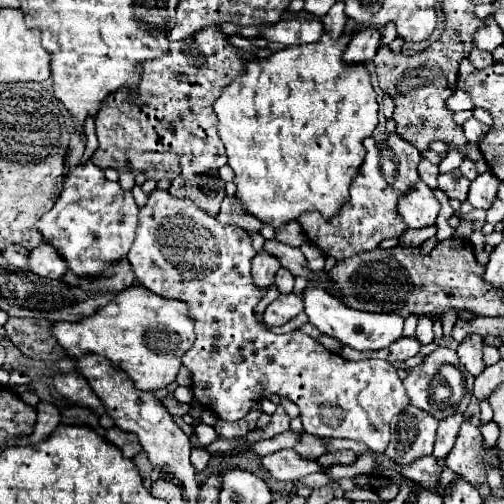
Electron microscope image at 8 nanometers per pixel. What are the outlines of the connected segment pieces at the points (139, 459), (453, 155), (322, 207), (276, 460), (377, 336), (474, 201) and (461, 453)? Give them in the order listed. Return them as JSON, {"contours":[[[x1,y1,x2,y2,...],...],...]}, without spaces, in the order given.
{"contours":[[[139,452,135,458,133,458,133,464,139,468,139,472,141,472,141,478,143,478,143,486,145,488,151,488,151,480,149,480,149,474,151,474,151,462,147,460,147,456,145,456,145,452]],[[449,146,449,150,447,150,447,158,441,160,439,170,441,170,441,172,451,172,451,170,459,168,459,164,463,162,463,158,465,158,465,156,457,150,457,146]],[[325,32,323,38,317,44,299,44,299,46,289,46,285,50,279,50,275,54,271,54,265,60,251,60,247,62,247,74,239,76,237,80,233,80,233,84,229,84,229,88,225,88,219,96,219,100,215,102,215,114,219,118,219,138,227,148,227,158,229,158,229,166,235,172,235,186,237,186,237,200,241,202,243,210,251,216,255,216,257,220,261,220,263,224,271,224,273,228,285,226,287,222,299,220,301,214,305,212,321,212,325,220,331,220,337,210,349,200,349,186,353,182,353,178,357,176,357,170,361,168,361,162,365,160,365,146,363,140,369,138,377,126,377,94,371,86,369,80,369,72,361,66,357,68,345,68,345,62,341,60,345,48,349,44,349,36,343,34,337,40,331,40,331,36]],[[279,450,275,454,263,456,261,464,265,470,269,470,269,474,275,480,291,480,291,482,321,470,317,462,301,460,301,456,297,456,293,450]],[[307,288,303,292,303,302,305,302,305,314,309,316,309,322,321,334,335,338,343,346,349,346,353,350,381,350,391,346,397,338,401,338,403,332,401,316,357,312,353,308,347,308,339,300,335,300,335,296,327,296,327,292,321,292,321,288]],[[485,172,485,174,479,174,473,182,471,182,471,188,469,188,469,202,473,208,483,208,487,210,495,196,497,196,497,188,499,188,499,180,493,176,493,172]],[[463,422,455,440,453,450,445,458,445,466,451,468,461,478,469,480,473,486,485,482,485,464,491,462,497,468,497,452,495,448,483,450,483,436,477,426,471,422]]]}

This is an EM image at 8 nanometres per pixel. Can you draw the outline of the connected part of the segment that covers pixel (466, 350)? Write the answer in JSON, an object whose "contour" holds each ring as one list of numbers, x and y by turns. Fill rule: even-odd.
{"contour":[[471,336,471,338,465,338,459,344,459,348,457,348,457,354,459,354,461,364,473,376,479,376,485,370,485,362,483,362,483,342,481,340,483,340,481,336]]}

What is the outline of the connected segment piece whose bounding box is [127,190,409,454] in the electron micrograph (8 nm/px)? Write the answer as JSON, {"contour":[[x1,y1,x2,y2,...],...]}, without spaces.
{"contour":[[153,190,149,194,149,202,139,210,139,228,137,228,137,238,133,242,133,248,129,250,129,256,127,260,131,262,131,268,137,276,137,280,151,292,159,294,161,298,171,298,171,300,181,300,187,304,187,310,189,310,189,318,195,322,195,342,193,346,185,352,183,356,183,366,191,372,191,392,195,396,195,400,213,410,217,414,217,418,225,420,225,422,237,422,237,420,243,420,253,408,257,402,265,400,265,398,271,398,273,394,281,396,281,398,289,398,291,402,295,402,299,406,299,416,301,416,301,422,303,422,303,428,305,432,313,434,313,436,321,436,321,438,355,438,357,442,365,442,365,446,375,452,375,454,381,454,387,444,389,444,389,422,393,416,397,416,399,412,403,412,407,406,409,406,409,396,403,388,403,382,401,378,397,376,397,370,387,362,387,360,361,360,361,362,349,362,349,360,343,360,339,354,333,354,329,352,327,348,323,348,317,340,313,340,311,336,299,332,299,330,293,330,291,334,273,334,269,332,265,326,261,326,257,322,257,316,255,316,255,306,257,302,261,300,261,296,257,296,257,288,253,288,253,278,249,276,251,272,251,260,255,256,255,250,251,246,251,236,247,232,241,232,241,228,233,228,233,226,223,226,217,218,209,216,207,212,201,212,191,200,179,200,175,196,171,196,169,192,165,190]]}

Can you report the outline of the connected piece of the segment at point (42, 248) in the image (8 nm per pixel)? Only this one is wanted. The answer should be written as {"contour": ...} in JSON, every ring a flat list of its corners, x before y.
{"contour":[[45,242,29,252,27,270,41,278,61,278,67,272,65,260,61,260,61,256,57,256,57,252,53,252]]}

